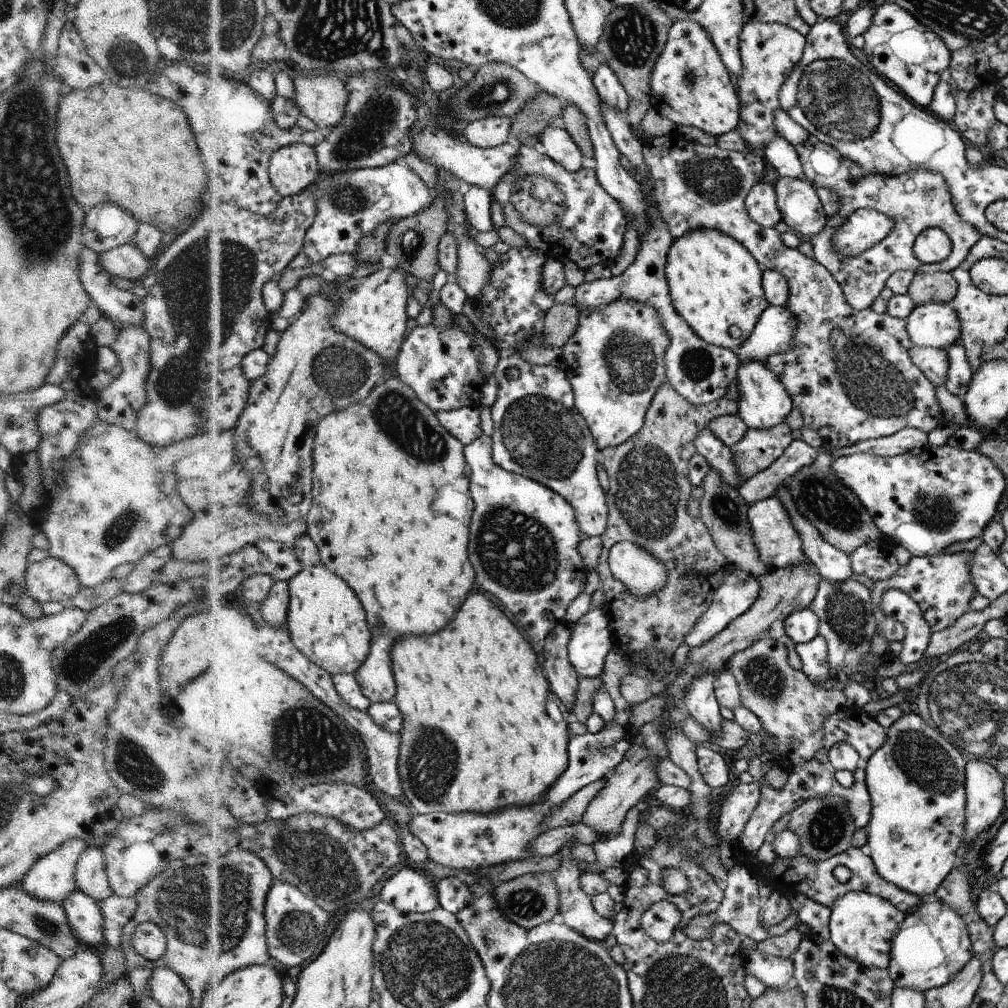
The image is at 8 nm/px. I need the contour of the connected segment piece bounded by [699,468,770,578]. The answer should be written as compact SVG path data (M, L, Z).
M710 468L702 482L704 496L699 500L700 518L705 522L706 528L713 536L714 544L720 548L723 555L729 560L731 568L748 570L750 574L758 574L760 578L769 574L767 564L761 559L761 553L754 544L752 529L749 523L749 506L742 498L739 488L728 486L717 470Z

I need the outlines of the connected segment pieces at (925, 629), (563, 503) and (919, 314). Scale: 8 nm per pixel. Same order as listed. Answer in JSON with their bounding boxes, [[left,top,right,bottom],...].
[[881,589,931,666],[464,434,588,642],[905,303,961,350]]

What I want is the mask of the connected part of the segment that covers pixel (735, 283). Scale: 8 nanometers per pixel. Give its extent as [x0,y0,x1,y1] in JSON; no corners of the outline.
[665,230,768,350]

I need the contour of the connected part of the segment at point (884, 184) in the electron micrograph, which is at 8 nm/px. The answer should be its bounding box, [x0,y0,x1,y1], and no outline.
[775,109,982,310]

